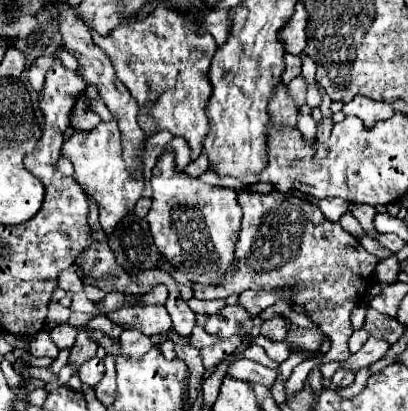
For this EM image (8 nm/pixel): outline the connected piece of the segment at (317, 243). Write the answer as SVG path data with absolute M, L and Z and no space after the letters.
M242 191L238 195L238 203L244 211L244 217L242 217L242 229L240 229L240 239L238 239L238 249L236 249L234 271L226 275L222 285L210 285L206 289L202 289L202 285L194 285L194 297L196 299L226 299L228 295L242 293L246 289L254 289L254 291L292 289L294 293L292 303L304 307L306 315L326 335L332 335L332 347L326 355L305 360L306 362L302 362L293 369L285 384L286 394L291 395L303 389L307 376L316 366L328 363L328 361L346 361L352 355L348 351L348 337L354 331L350 323L350 313L356 305L360 305L366 289L370 287L370 279L378 265L378 257L368 253L368 261L366 261L366 249L358 243L358 239L346 233L340 227L340 223L330 223L328 219L324 219L318 205L310 203L308 199L286 195L280 191L272 191L272 193Z

